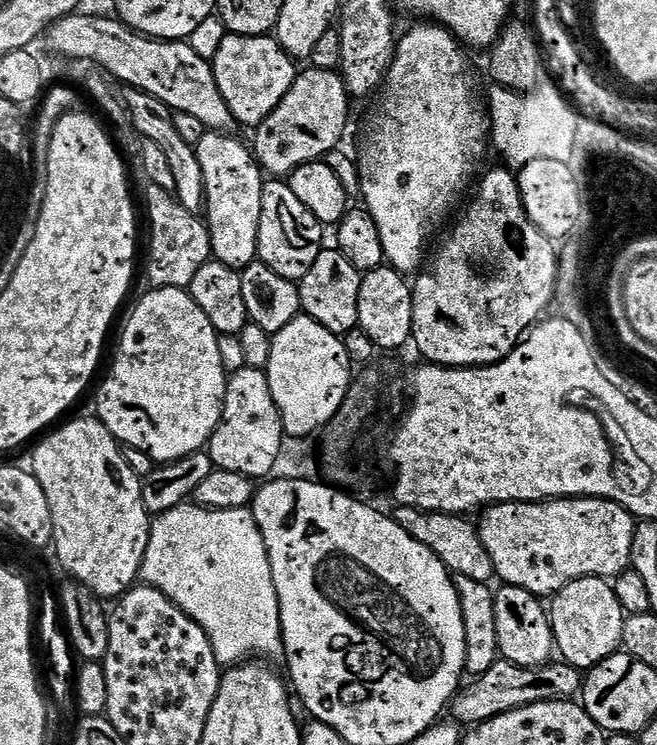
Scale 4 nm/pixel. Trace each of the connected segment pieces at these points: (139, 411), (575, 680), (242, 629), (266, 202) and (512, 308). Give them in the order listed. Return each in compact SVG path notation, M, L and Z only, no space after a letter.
M152 288L136 304L136 309L128 316L128 321L124 324L124 333L120 336L120 357L112 364L112 369L108 372L108 377L104 380L104 385L100 388L100 393L96 396L95 415L110 430L110 434L115 440L120 441L124 448L142 450L157 465L173 464L187 456L194 455L195 452L207 449L209 440L212 439L214 430L222 418L222 406L226 398L226 386L228 385L229 374L224 372L222 357L218 350L219 335L214 326L198 306L188 290L183 288Z
M501 658L486 674L475 677L471 683L469 688L468 685L461 687L456 693L450 705L450 716L452 712L451 719L461 725L479 726L498 714L522 708L536 701L571 699L575 697L575 693L577 695L581 691L583 675L579 669L563 662L550 662L532 669L519 667Z
M185 502L176 508L157 515L151 521L148 529L148 545L146 554L142 558L139 579L151 588L157 588L170 598L191 620L196 622L210 638L210 646L214 650L216 660L221 666L235 666L241 662L247 661L251 652L257 652L257 657L268 658L264 656L279 657L284 651L284 637L280 631L280 607L278 606L278 594L274 590L274 574L270 566L270 558L266 550L266 542L258 530L258 522L254 522L251 511L248 508L239 508L238 510L214 510L213 508L202 508L195 502Z
M270 178L265 181L262 190L262 204L257 257L278 276L299 282L306 276L320 251L323 251L325 227L295 197L287 181L283 179Z
M507 167L496 168L493 172L485 171L479 181L480 193L476 196L476 201L464 212L464 217L452 228L452 233L440 244L440 249L436 252L436 257L415 277L412 284L412 338L411 343L416 344L416 348L425 357L427 363L440 364L444 368L481 368L487 364L496 364L516 348L516 345L524 339L526 333L545 315L544 312L552 304L552 299L557 299L557 281L560 278L560 268L558 259L558 248L553 241L549 240L538 226L526 214L522 194L520 193L520 181Z

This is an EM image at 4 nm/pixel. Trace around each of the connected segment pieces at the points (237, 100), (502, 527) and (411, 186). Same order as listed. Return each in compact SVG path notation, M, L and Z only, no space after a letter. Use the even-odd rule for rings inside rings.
M225 35L218 54L210 61L218 90L230 106L237 125L252 124L258 126L286 98L290 86L296 81L298 68L295 68L293 57L271 35L266 36L233 36Z
M595 496L535 502L515 500L485 507L479 516L480 537L486 550L490 550L497 577L501 581L504 579L505 585L525 588L530 590L530 594L541 598L555 596L578 578L600 576L603 580L611 581L629 571L632 563L632 547L638 520L627 508L612 500L601 500Z
M420 22L417 24L420 24L417 28L412 28L405 36L403 33L399 37L396 55L392 57L388 75L384 77L378 89L378 95L375 97L375 100L377 99L376 109L373 110L372 117L369 118L368 125L364 128L364 141L360 144L360 156L358 155L360 185L362 186L362 194L359 199L362 201L363 207L374 218L374 226L378 226L378 235L382 238L382 250L384 251L385 261L395 268L396 271L405 274L415 273L425 263L424 243L428 240L428 231L431 230L432 223L439 218L440 212L450 211L452 203L467 190L468 183L472 179L474 179L473 181L477 179L478 173L481 171L480 163L483 162L488 148L490 152L489 113L486 111L485 101L483 99L480 101L480 92L476 89L476 76L472 73L472 68L468 65L467 58L464 57L465 49L447 28L435 22Z

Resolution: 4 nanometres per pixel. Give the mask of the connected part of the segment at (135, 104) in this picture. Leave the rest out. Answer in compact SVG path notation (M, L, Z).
M125 87L122 92L122 104L128 107L128 116L132 119L132 124L136 127L136 132L140 138L154 142L166 154L167 162L171 173L174 174L174 193L176 200L186 210L200 214L205 211L204 206L204 179L202 178L202 166L198 166L198 154L195 147L190 142L185 142L178 130L174 127L174 113L167 108L158 98L146 94L137 88Z

